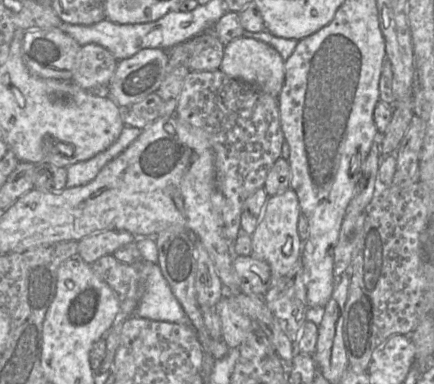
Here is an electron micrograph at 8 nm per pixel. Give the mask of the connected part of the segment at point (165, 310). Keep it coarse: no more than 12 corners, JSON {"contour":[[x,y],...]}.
{"contour":[[158,264],[133,316],[191,325]]}

